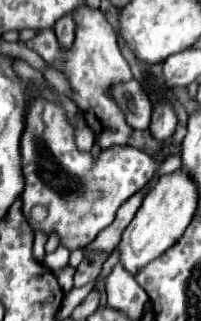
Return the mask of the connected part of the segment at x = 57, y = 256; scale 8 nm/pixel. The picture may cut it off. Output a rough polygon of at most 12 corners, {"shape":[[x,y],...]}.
{"shape":[[60,244],[44,256],[50,270],[60,270],[68,264],[70,250]]}

